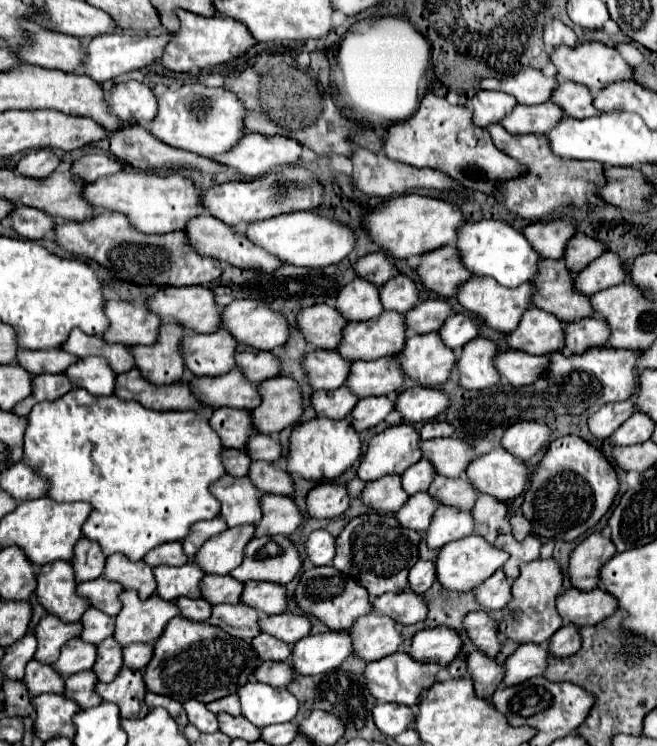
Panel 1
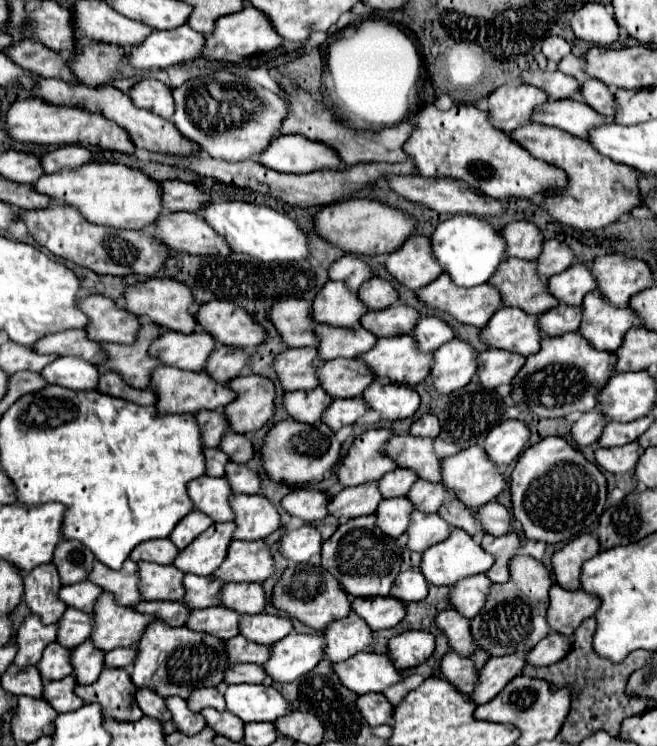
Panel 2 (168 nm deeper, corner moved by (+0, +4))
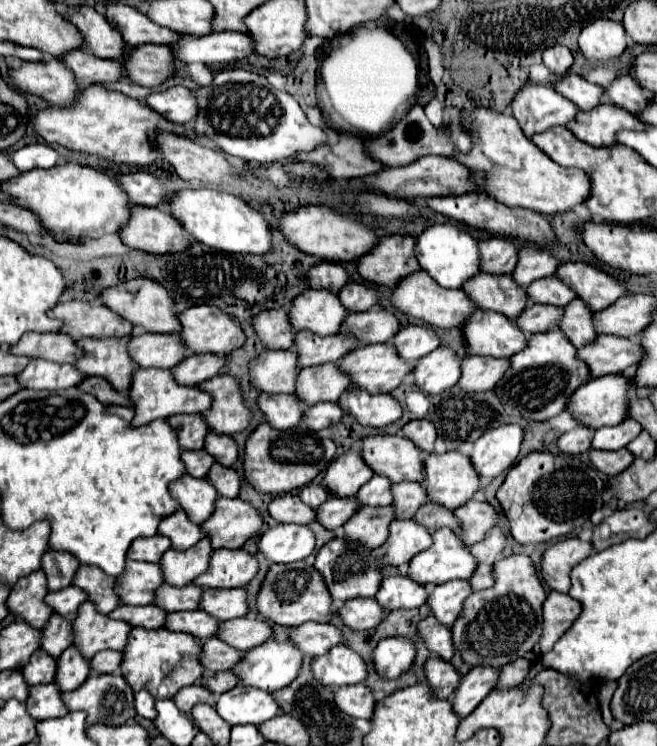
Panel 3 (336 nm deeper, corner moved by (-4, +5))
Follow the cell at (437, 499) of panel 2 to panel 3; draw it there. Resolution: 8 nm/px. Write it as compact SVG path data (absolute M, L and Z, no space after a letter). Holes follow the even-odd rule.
M395 483L391 485L395 519L411 519L415 511L427 501L427 495L419 483Z

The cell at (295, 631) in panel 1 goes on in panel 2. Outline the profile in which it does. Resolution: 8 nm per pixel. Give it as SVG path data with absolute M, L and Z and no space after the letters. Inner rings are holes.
M241 614L239 630L243 636L259 642L259 644L275 644L287 634L293 632L293 622L287 616L273 616L273 614Z

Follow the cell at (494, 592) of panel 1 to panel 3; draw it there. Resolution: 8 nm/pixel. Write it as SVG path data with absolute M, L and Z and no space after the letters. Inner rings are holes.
M451 581L437 585L431 595L427 595L427 605L431 609L431 615L441 623L451 627L451 623L459 617L459 611L463 609L463 599L471 595L469 581Z

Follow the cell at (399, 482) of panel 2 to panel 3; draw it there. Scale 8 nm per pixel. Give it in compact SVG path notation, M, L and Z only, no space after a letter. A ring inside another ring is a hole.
M373 475L359 491L357 501L361 507L385 507L391 503L391 483L379 475Z

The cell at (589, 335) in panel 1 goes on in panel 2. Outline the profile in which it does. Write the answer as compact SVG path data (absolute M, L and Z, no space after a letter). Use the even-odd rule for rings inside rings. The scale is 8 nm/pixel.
M561 304L551 312L539 316L539 326L545 336L563 336L567 332L579 332L583 322L583 308Z

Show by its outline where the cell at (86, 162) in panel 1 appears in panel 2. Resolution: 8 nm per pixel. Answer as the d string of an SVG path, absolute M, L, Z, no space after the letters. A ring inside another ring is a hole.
M61 146L57 150L43 154L41 158L43 158L43 168L47 174L61 172L61 170L75 170L97 160L95 152L83 146Z

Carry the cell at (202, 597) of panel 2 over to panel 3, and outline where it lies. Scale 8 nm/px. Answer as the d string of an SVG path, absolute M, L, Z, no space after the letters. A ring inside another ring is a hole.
M163 583L157 591L155 591L155 599L153 605L157 605L159 609L171 613L171 611L193 611L199 607L199 599L201 599L203 589L189 583L185 587L171 587L167 583Z

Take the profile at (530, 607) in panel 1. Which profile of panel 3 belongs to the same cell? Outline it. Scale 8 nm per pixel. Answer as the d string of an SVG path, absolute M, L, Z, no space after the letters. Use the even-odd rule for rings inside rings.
M511 555L493 565L493 587L485 591L471 593L465 603L459 619L451 627L453 647L459 651L461 659L485 667L503 667L523 657L531 663L537 663L541 657L539 651L539 631L543 625L541 605L547 597L545 587L541 585L537 571L529 555Z

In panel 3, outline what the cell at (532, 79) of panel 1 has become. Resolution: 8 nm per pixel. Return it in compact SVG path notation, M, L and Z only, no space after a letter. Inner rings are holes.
M567 75L557 83L557 91L571 99L575 105L579 105L579 109L589 111L593 107L597 107L603 101L605 95L605 87L589 83L585 77L581 75Z

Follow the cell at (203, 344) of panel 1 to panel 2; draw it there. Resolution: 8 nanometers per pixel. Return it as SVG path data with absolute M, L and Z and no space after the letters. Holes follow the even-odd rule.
M167 330L149 348L149 352L157 356L163 364L195 372L205 368L207 358L211 356L213 350L215 350L215 338L205 330L195 330L193 334Z

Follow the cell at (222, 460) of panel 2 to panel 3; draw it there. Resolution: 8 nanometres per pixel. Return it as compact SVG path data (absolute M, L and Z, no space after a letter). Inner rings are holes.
M199 449L199 451L183 451L181 459L185 463L185 473L189 473L191 477L205 477L209 467L215 463L215 459L203 449Z

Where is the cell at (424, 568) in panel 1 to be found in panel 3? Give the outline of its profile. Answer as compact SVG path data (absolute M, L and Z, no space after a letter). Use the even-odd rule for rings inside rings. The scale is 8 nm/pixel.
M393 575L381 581L379 591L375 593L375 601L387 609L387 611L395 611L395 609L413 609L413 607L421 607L425 603L427 591L423 585L411 581L409 577L401 577L401 575Z

